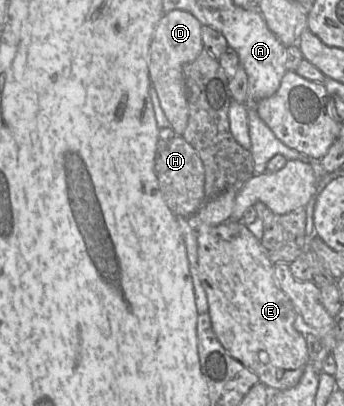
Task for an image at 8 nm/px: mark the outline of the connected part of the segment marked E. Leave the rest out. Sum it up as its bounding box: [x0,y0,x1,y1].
[196,219,308,390]

